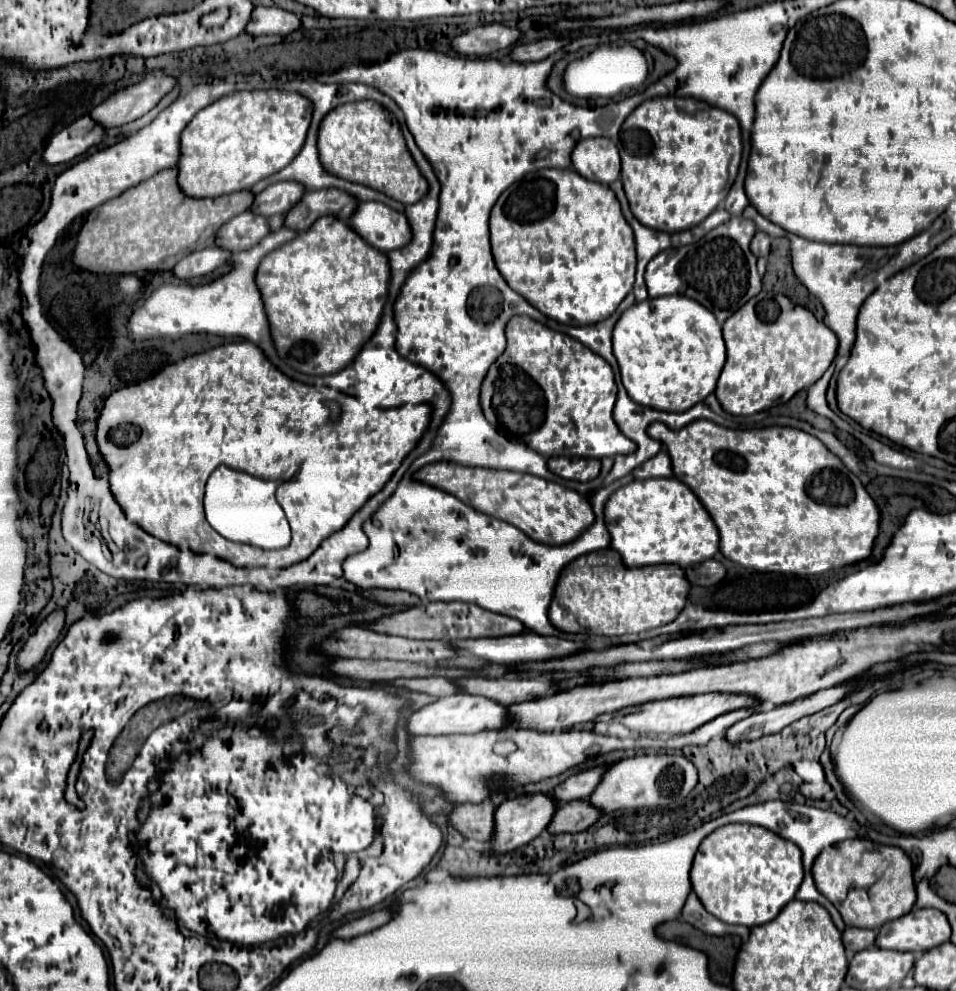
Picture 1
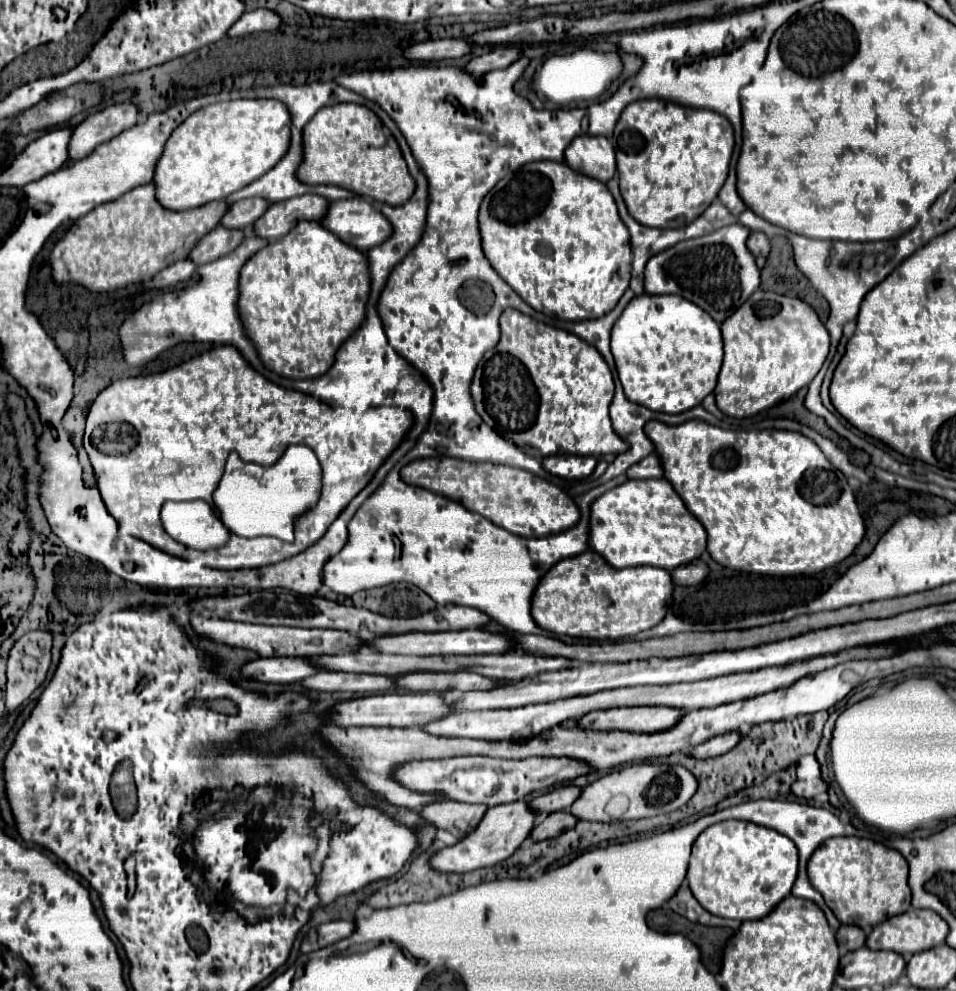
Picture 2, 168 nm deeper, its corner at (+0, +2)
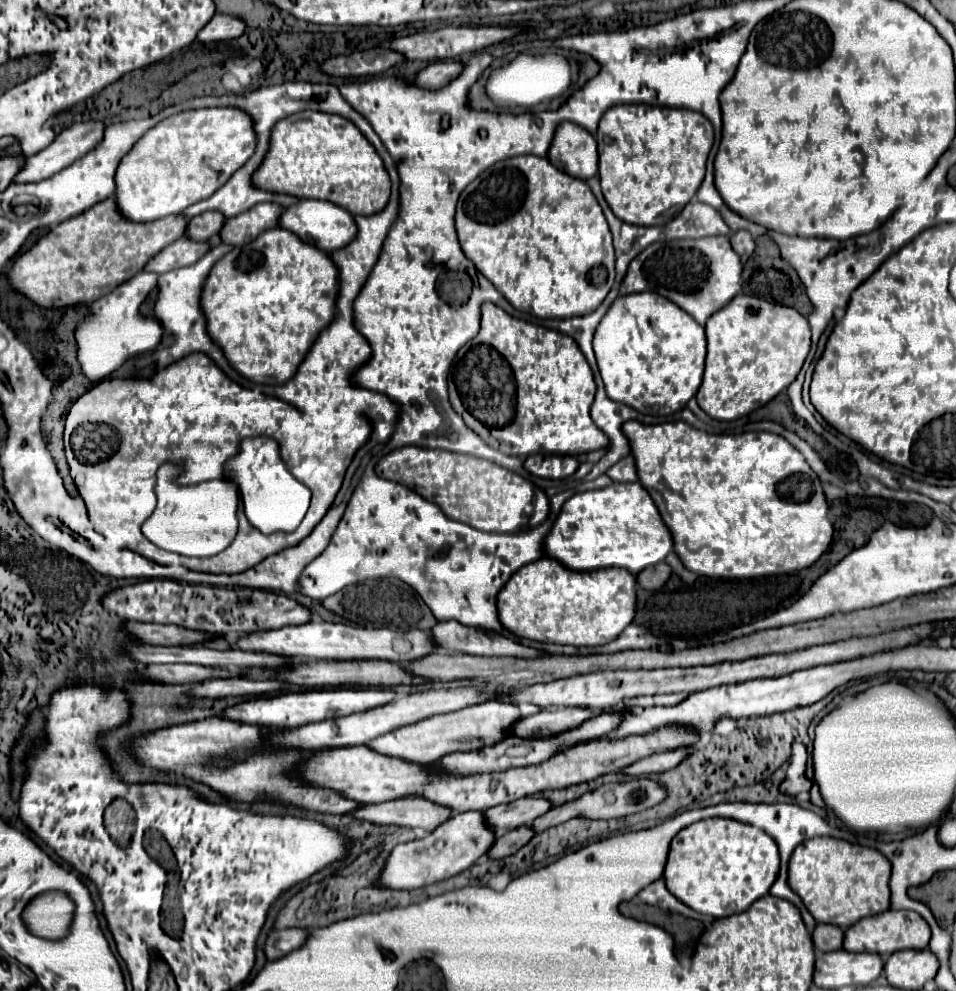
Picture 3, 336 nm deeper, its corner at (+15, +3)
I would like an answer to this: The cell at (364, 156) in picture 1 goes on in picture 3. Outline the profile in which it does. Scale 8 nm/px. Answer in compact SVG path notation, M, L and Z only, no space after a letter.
M312 110L292 114L274 126L270 138L270 150L262 166L254 174L254 184L264 190L284 192L298 198L328 200L346 208L352 214L376 214L388 204L390 198L390 176L384 168L384 162L376 154L374 146L358 130L358 126L344 116Z

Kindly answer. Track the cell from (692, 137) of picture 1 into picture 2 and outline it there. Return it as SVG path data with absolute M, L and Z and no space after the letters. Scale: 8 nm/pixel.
M645 99L627 105L619 117L619 123L615 125L613 141L617 153L619 189L627 203L629 215L645 227L659 229L687 227L711 205L727 179L735 145L733 127L723 115L709 109L693 109L683 105L679 107L661 99Z

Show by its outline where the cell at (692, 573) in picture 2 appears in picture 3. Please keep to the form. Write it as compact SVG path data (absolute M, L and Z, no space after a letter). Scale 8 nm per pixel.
M660 562L656 566L650 566L648 570L642 570L638 578L638 586L646 590L660 590L672 576L672 568L666 562Z

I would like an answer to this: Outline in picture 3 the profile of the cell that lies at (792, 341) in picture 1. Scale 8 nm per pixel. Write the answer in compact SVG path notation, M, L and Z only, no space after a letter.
M738 294L728 306L712 314L712 318L708 318L706 322L705 333L708 338L708 356L705 359L704 380L698 388L696 398L698 406L716 420L736 420L750 410L756 410L770 402L778 392L782 392L796 380L810 352L810 326L798 310L790 306L770 304L746 294Z

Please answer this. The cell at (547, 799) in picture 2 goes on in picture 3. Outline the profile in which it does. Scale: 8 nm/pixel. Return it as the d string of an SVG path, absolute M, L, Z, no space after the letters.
M524 796L510 804L500 804L484 812L486 822L490 822L490 828L494 832L498 830L514 830L524 824L532 824L538 816L550 810L550 802L546 798L536 796Z

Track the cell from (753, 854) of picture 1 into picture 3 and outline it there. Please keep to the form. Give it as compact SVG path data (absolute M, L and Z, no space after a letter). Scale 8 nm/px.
M706 818L676 834L664 880L668 890L692 910L724 918L748 910L752 902L766 896L778 870L778 846L764 830L730 818Z

